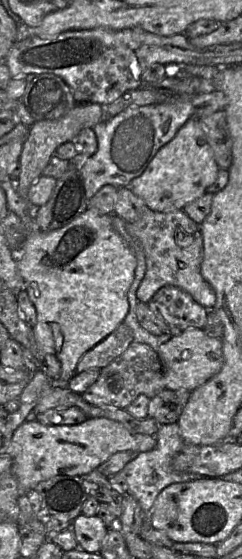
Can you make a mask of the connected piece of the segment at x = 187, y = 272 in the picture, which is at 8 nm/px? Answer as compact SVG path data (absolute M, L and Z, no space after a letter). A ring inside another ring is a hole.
M149 209L139 219L126 225L129 234L141 243L146 259L145 276L136 293L139 301L147 303L161 287L175 286L186 291L206 309L214 308L216 294L209 283L204 280L200 271L203 239L199 224L190 219L183 210L162 213ZM178 228L194 233L194 239L190 245L182 247L177 244L175 232Z

